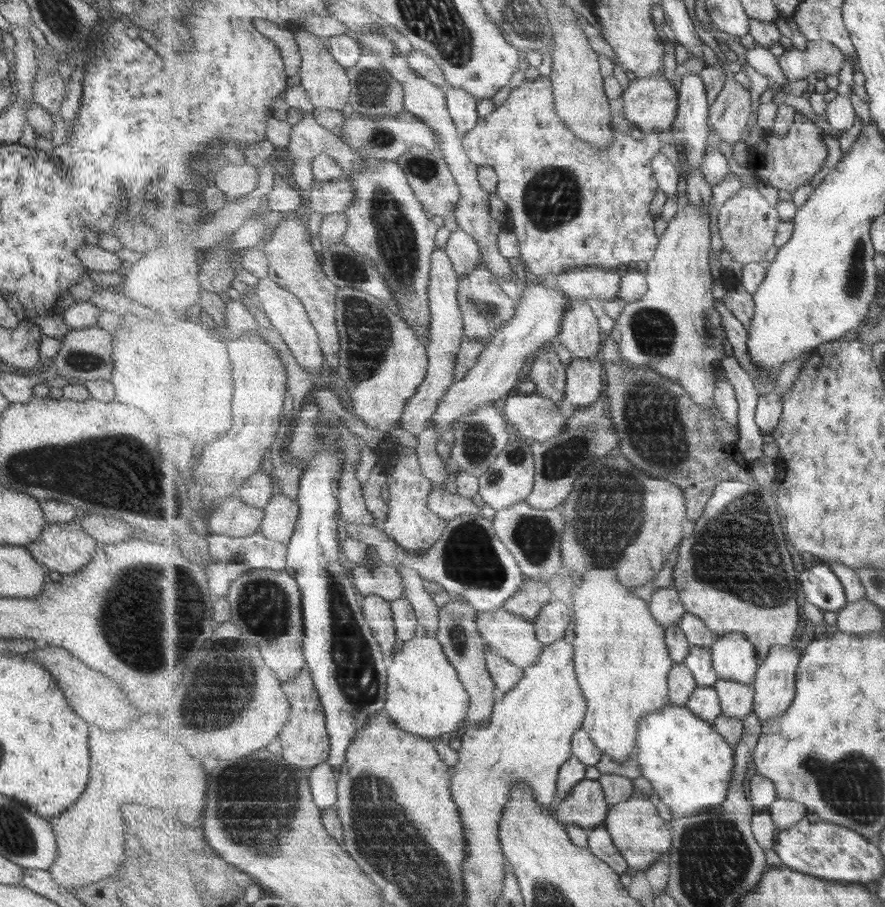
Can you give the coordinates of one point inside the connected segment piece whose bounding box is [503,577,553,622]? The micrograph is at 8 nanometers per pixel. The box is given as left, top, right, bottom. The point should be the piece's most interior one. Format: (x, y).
(528, 602)

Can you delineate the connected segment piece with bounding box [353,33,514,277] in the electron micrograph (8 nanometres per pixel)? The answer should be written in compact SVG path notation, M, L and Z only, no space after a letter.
M379 33L353 34L355 39L370 52L376 53L381 59L385 68L402 84L406 92L406 111L419 117L427 123L432 131L435 131L440 138L441 156L447 161L451 169L459 190L461 191L461 201L457 203L455 218L460 224L460 229L467 232L478 243L479 252L482 254L483 265L489 268L495 276L514 277L512 260L503 256L499 249L498 238L501 234L501 224L491 216L489 210L489 192L482 187L478 178L478 165L471 162L466 148L462 143L462 136L458 125L455 124L454 117L451 116L447 108L446 91L439 85L433 84L430 80L423 78L414 68L411 68L408 57L399 54L397 48L391 42L390 35L380 35Z

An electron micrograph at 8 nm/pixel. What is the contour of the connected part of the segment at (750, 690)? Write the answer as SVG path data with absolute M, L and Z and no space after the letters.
M720 679L714 688L722 701L723 715L743 720L754 712L754 686Z

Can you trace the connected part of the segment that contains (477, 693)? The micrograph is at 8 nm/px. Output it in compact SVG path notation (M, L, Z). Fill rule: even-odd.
M453 599L440 608L439 630L436 636L443 646L443 652L455 667L462 680L466 692L470 694L470 708L467 713L467 725L486 727L494 714L494 704L497 702L495 690L497 686L486 666L486 640L480 633L478 612L469 601Z

